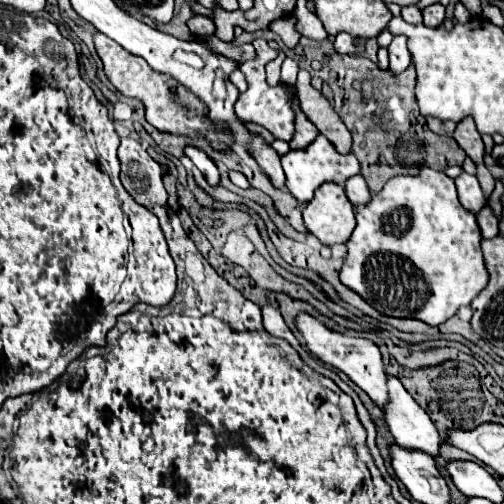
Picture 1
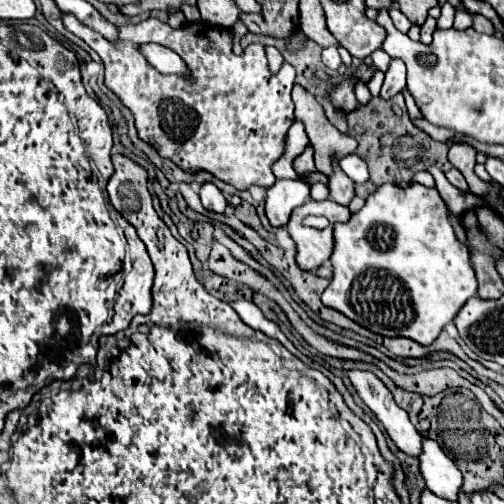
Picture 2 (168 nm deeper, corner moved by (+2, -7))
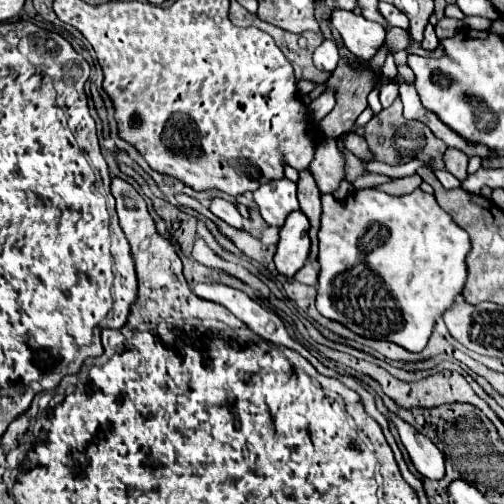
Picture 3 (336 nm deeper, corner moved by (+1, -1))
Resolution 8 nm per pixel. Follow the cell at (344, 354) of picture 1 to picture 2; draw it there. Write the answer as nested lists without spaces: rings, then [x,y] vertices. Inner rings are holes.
[[[347,371],[353,387],[357,389],[363,403],[375,413],[375,417],[383,423],[393,443],[407,455],[419,459],[423,437],[411,425],[409,415],[393,401],[389,389],[371,373],[371,371]]]

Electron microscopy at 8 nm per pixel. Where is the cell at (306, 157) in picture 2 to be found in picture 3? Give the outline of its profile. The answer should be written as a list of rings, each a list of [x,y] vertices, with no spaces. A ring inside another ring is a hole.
[[[308,169],[300,171],[300,179],[298,179],[298,201],[300,201],[300,209],[310,217],[310,237],[312,237],[310,263],[312,263],[312,259],[318,257],[316,235],[318,235],[318,227],[320,227],[322,205],[320,205],[318,185],[314,183],[314,177],[312,177],[312,173],[308,173]]]

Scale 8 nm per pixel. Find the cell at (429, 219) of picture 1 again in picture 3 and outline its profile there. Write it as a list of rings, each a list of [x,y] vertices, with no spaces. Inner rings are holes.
[[[420,187],[402,197],[388,195],[380,189],[360,189],[342,203],[332,195],[322,195],[322,209],[322,225],[318,231],[318,261],[322,269],[316,309],[362,337],[388,339],[408,351],[422,351],[436,319],[454,303],[468,281],[466,259],[472,247],[466,231],[452,221],[436,203],[434,195],[424,193]]]

